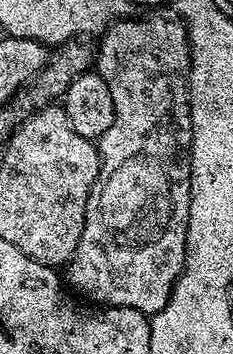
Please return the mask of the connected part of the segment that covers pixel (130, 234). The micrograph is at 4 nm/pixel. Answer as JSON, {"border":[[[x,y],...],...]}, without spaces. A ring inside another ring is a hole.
{"border":[[[152,16],[149,20],[145,18],[117,20],[109,25],[106,31],[99,37],[100,52],[95,57],[94,64],[98,69],[100,77],[106,82],[106,86],[110,86],[110,98],[114,98],[114,122],[110,122],[110,130],[106,130],[106,134],[102,134],[98,141],[98,151],[100,154],[100,173],[96,176],[94,186],[88,195],[86,202],[86,222],[82,230],[82,238],[78,238],[78,246],[74,250],[72,259],[66,265],[68,271],[68,280],[81,292],[84,296],[89,296],[91,303],[96,306],[107,306],[109,308],[129,308],[130,310],[138,310],[145,316],[151,318],[155,316],[158,310],[162,310],[162,306],[166,306],[166,302],[170,298],[170,294],[176,285],[176,279],[180,276],[180,271],[184,269],[184,259],[186,258],[186,242],[188,241],[188,219],[190,218],[190,162],[188,161],[188,151],[192,149],[192,120],[190,119],[190,106],[188,105],[188,67],[190,66],[190,54],[188,53],[188,30],[184,27],[179,19],[171,18],[167,20],[164,16]]]}

